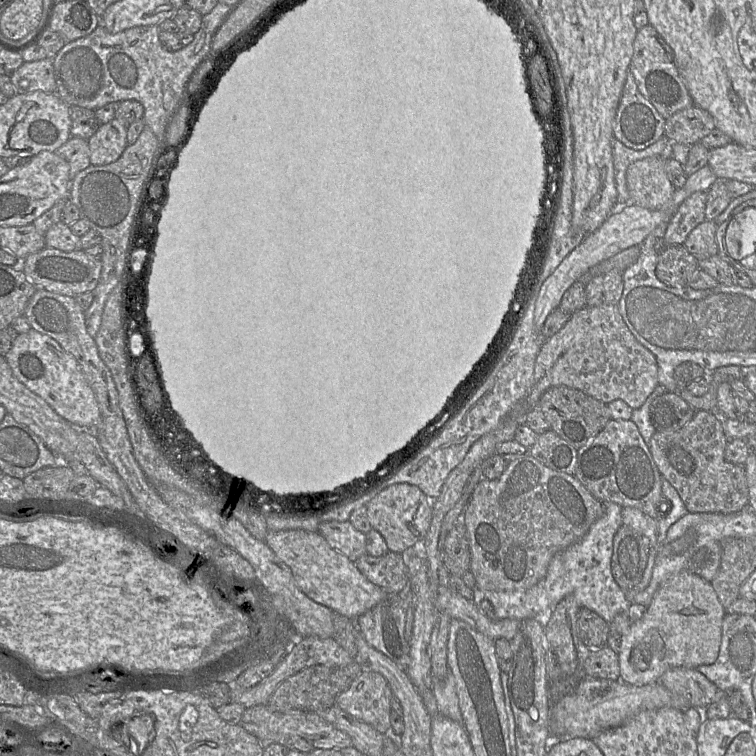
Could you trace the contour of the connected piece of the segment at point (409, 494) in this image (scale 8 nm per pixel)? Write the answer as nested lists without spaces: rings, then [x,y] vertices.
[[[399,483],[383,489],[366,506],[368,521],[384,538],[388,550],[403,553],[412,547],[419,547],[432,521],[432,501],[415,485]]]

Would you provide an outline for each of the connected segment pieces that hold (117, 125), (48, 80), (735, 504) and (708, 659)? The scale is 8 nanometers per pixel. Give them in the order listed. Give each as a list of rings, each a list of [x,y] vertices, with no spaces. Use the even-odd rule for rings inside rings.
[[[113,118],[106,124],[101,124],[94,135],[87,141],[90,151],[90,164],[94,166],[107,165],[118,160],[127,147],[127,127]]]
[[[52,58],[24,62],[10,74],[10,79],[18,94],[28,94],[35,91],[56,93],[57,86]],[[21,78],[29,80],[29,86],[25,89],[20,86]]]
[[[696,411],[680,430],[656,431],[648,447],[661,476],[676,489],[689,513],[730,515],[749,507],[749,490],[744,466],[725,460],[727,444],[722,418],[711,412]]]
[[[683,570],[671,576],[656,590],[642,618],[631,623],[626,633],[621,635],[618,653],[620,680],[640,687],[658,683],[659,678],[671,668],[696,669],[701,665],[714,664],[719,654],[722,623],[725,615],[725,609],[709,582],[688,570]]]

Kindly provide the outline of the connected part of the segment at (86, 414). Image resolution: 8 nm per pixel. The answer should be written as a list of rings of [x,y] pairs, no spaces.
[[[34,329],[18,334],[5,356],[14,376],[40,396],[60,417],[78,429],[95,429],[100,409],[80,365],[57,341]]]

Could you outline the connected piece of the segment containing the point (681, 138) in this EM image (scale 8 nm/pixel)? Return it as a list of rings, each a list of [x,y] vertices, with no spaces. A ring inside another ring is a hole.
[[[692,105],[666,119],[665,136],[671,142],[692,146],[707,136],[715,127],[714,118],[708,111]]]

